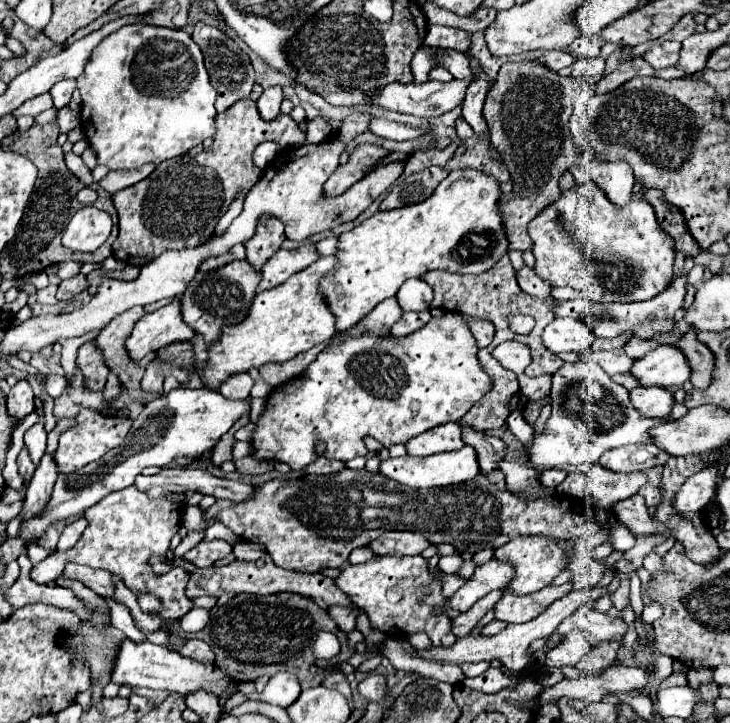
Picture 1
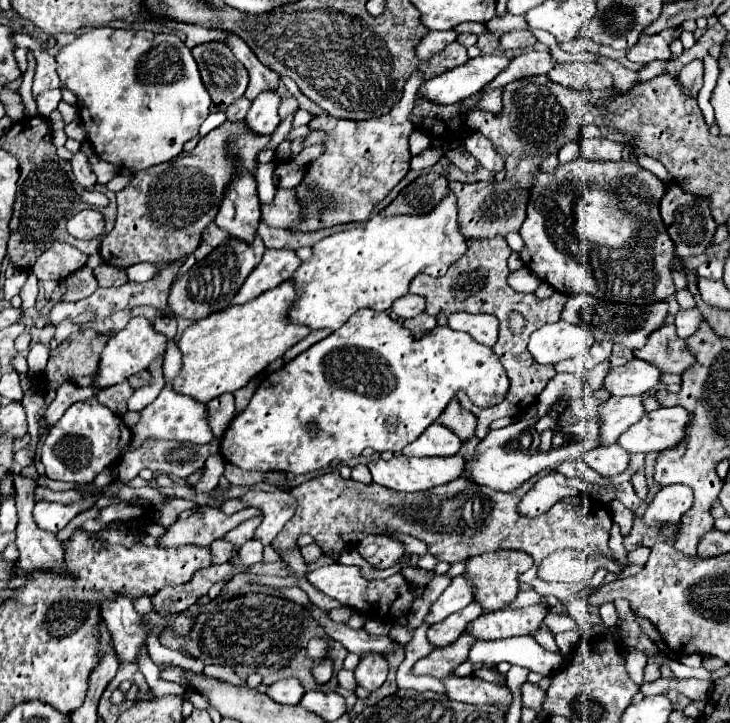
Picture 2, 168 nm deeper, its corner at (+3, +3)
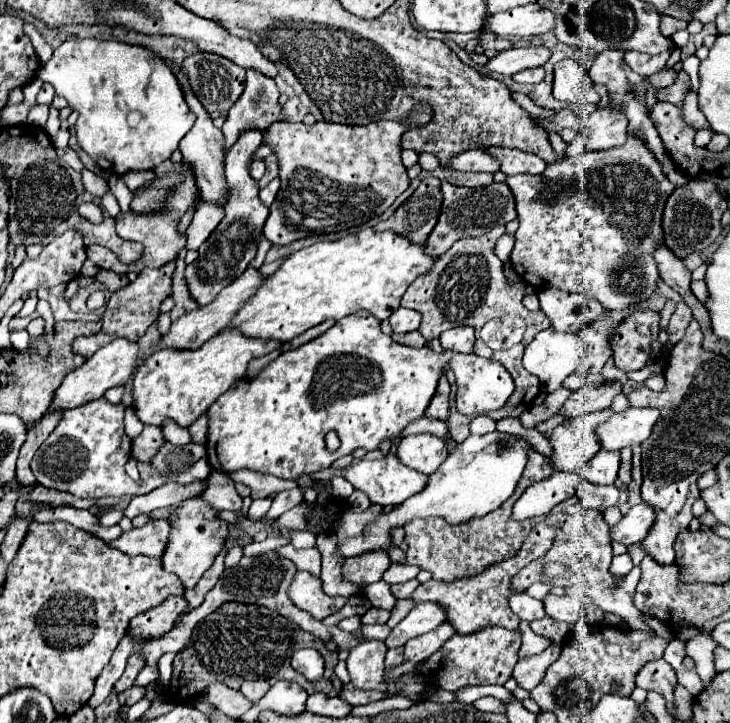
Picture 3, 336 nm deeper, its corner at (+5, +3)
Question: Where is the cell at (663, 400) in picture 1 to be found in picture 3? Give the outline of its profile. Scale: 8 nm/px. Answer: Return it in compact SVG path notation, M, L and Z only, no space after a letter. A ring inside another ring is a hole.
M606 408L594 414L568 418L558 424L548 436L548 442L552 446L552 468L556 472L574 472L582 464L586 464L600 450L600 444L594 436L594 428L608 420L612 414L614 412Z

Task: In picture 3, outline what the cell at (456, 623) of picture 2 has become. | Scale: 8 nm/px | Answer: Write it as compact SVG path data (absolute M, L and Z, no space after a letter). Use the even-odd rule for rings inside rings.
M440 624L436 630L432 630L430 634L418 636L414 640L410 640L404 646L404 660L406 662L424 662L428 660L438 648L442 648L442 644L454 636L454 628L450 624Z

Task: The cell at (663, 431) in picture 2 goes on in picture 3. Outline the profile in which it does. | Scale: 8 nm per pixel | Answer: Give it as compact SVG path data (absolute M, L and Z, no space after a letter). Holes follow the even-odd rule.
M628 408L610 416L602 426L596 428L602 450L620 450L624 446L638 446L650 434L658 420L656 408Z

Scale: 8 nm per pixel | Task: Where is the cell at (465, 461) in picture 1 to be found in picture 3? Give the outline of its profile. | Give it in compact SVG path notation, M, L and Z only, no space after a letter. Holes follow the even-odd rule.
M388 454L380 460L358 460L350 464L342 472L342 476L344 480L348 480L354 486L354 490L364 492L370 498L370 504L378 504L378 506L396 506L402 500L418 494L424 488L424 484L428 482L428 476L406 468L394 454Z

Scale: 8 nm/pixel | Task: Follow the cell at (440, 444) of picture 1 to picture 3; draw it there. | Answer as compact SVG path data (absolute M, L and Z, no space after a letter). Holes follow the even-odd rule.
M416 434L400 440L396 456L400 462L420 474L430 476L446 460L446 442L432 434Z

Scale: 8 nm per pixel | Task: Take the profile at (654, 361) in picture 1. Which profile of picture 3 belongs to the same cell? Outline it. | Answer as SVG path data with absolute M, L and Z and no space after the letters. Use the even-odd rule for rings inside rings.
M600 384L600 386L584 386L578 392L572 392L572 396L562 404L558 410L560 416L564 418L574 418L574 416L584 416L590 412L598 412L610 406L612 398L622 392L618 384Z

